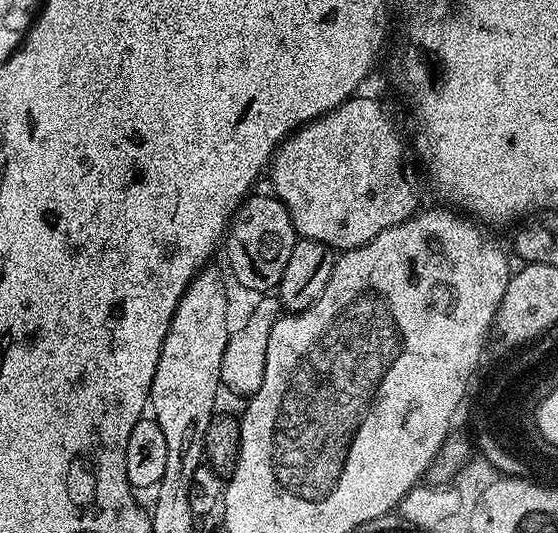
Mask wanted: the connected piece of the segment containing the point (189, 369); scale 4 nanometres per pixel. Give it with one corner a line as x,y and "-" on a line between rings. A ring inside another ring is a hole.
211,269
200,270
179,299
151,381
149,410
161,432
165,432
165,444
169,447
165,468
169,472
175,466
189,465
194,454
204,453
211,413
221,391
221,360
229,335
227,290
222,276

